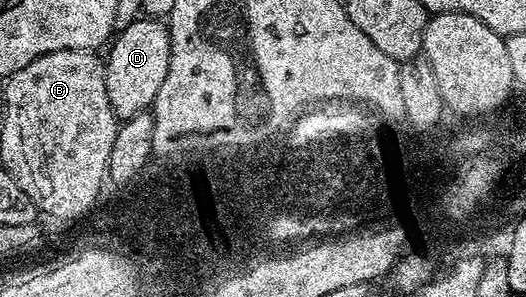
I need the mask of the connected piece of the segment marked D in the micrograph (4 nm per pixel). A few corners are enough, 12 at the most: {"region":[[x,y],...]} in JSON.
{"region":[[140,16],[114,35],[105,88],[115,117],[154,107],[170,29]]}

